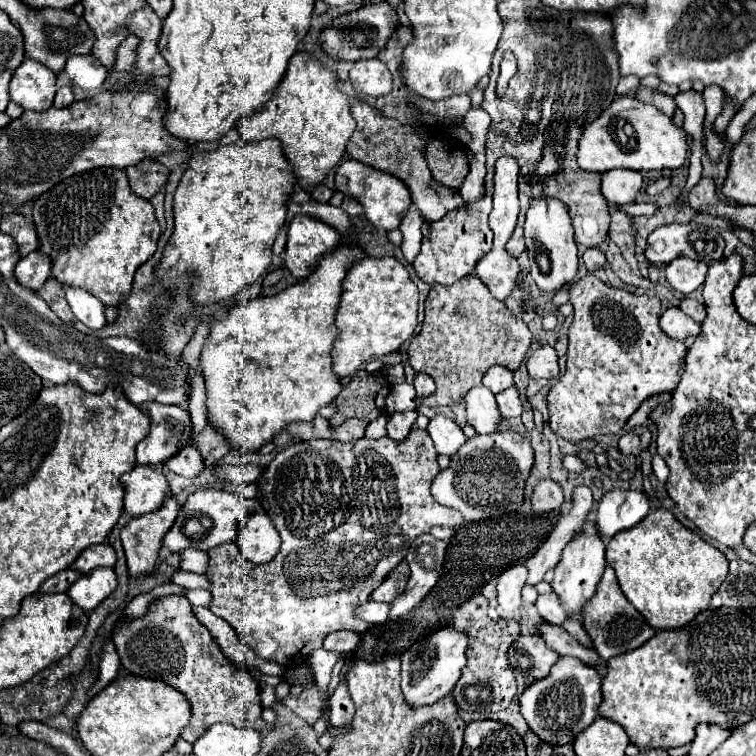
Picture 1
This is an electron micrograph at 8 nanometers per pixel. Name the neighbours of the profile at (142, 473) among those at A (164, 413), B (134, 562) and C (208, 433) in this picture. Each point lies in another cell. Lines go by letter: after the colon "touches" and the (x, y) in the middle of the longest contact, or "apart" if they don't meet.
A: touches (148, 465)
B: touches (155, 509)
C: apart

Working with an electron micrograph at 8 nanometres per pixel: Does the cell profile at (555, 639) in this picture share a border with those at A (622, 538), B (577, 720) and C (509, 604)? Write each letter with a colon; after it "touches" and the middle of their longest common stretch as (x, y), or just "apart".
A: apart
B: touches (578, 658)
C: apart

